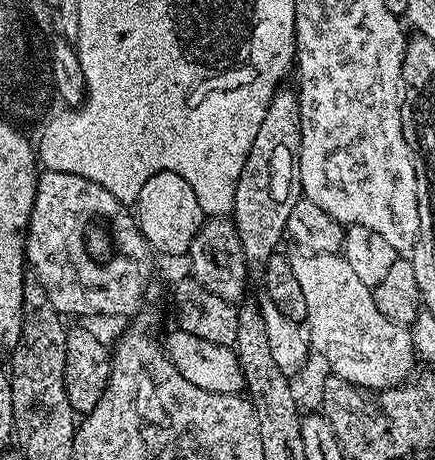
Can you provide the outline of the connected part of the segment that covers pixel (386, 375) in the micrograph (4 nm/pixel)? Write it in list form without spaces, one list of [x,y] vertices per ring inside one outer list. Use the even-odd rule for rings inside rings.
[[[296,253],[291,258],[291,267],[301,283],[301,289],[307,305],[307,321],[305,333],[312,351],[323,354],[325,361],[331,365],[330,373],[363,387],[370,392],[386,392],[404,385],[412,377],[411,369],[417,363],[415,343],[410,329],[393,324],[381,316],[375,303],[372,287],[361,284],[360,278],[353,273],[353,267],[342,253],[308,254]]]

